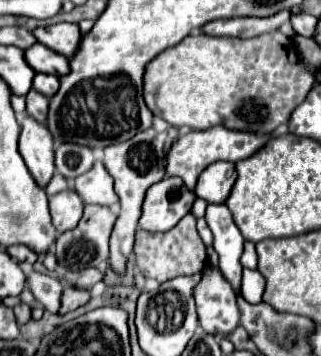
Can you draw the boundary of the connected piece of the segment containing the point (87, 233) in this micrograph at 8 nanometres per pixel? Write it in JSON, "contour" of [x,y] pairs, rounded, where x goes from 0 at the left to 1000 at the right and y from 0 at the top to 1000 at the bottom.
{"contour":[[[268,573],[249,629],[231,646],[212,646],[212,652],[187,657],[181,674],[174,674],[181,742],[187,747],[224,747],[224,742],[249,736],[249,747],[268,747],[268,742],[274,747],[305,747],[318,730],[336,730],[336,674],[343,674],[355,624],[361,624],[361,601],[336,579]]]}

